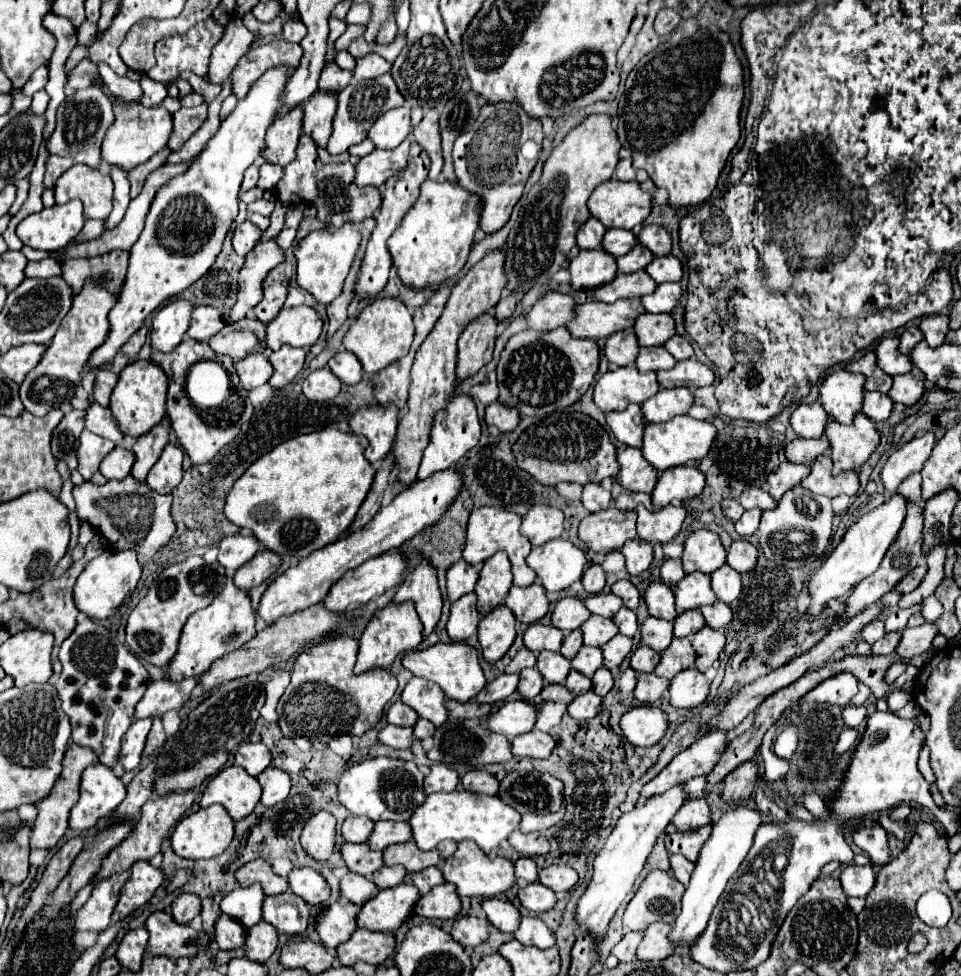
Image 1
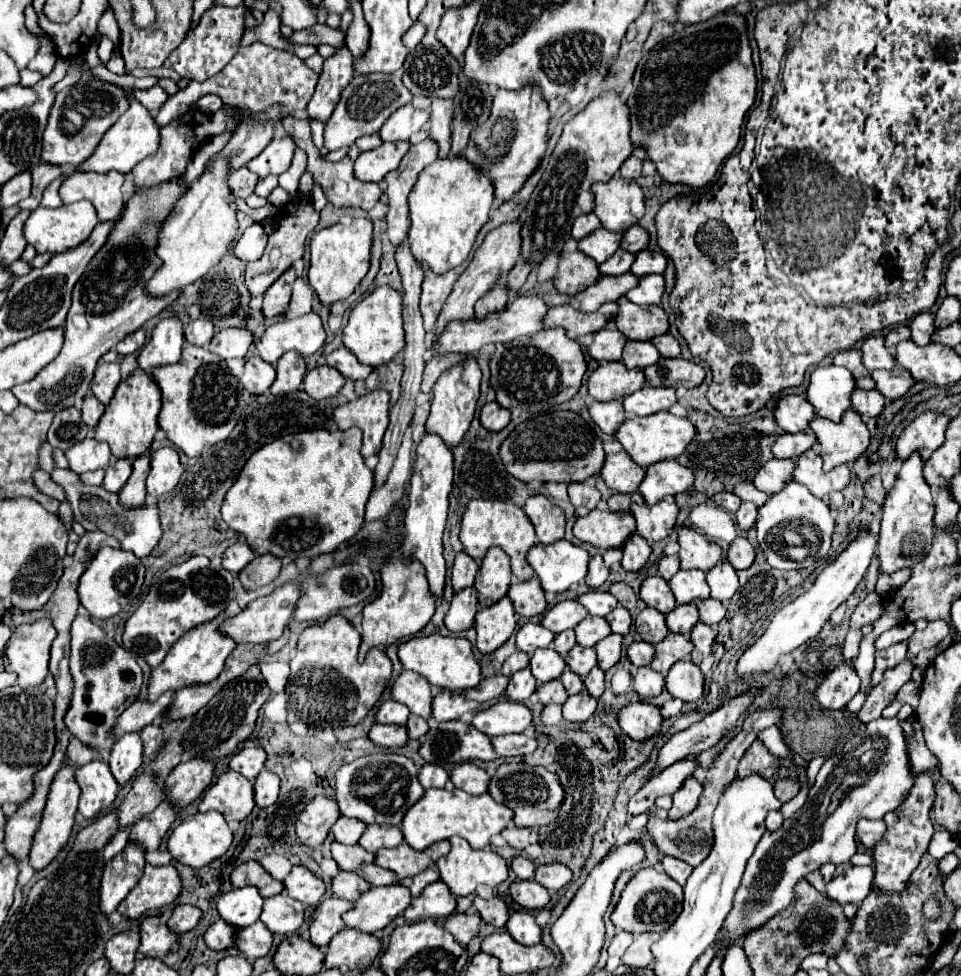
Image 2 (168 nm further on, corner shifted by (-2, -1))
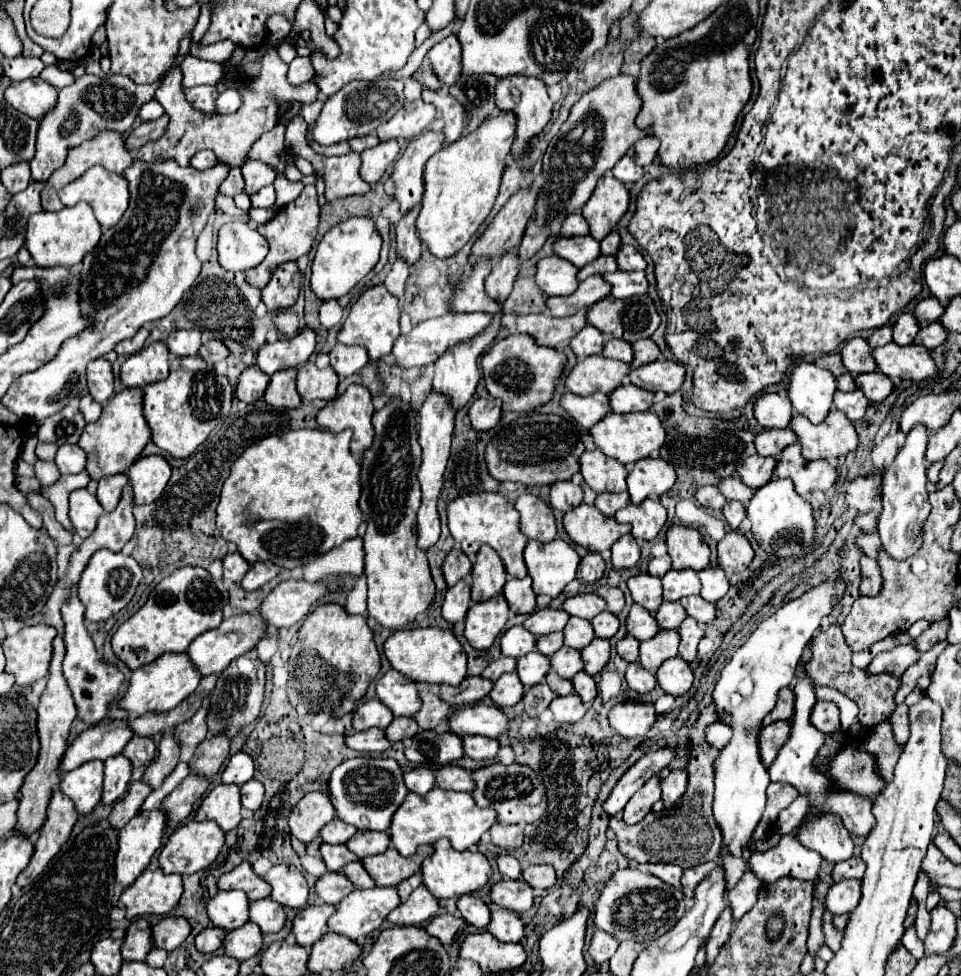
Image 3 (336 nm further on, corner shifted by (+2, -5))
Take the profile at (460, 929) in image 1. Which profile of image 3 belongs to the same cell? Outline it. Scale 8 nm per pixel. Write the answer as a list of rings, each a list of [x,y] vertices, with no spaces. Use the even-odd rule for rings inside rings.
[[[437,915],[429,921],[429,925],[425,927],[425,931],[433,937],[437,937],[445,947],[451,947],[453,939],[457,937],[457,933],[461,933],[461,929],[465,927],[465,921],[461,917],[453,917],[453,915]]]

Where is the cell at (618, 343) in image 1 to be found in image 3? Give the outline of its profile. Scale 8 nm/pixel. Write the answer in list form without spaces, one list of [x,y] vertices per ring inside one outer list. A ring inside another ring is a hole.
[[[585,325],[585,329],[581,329],[581,333],[577,333],[569,341],[569,347],[579,359],[583,359],[589,355],[599,355],[603,349],[603,343],[605,343],[603,333],[593,325]]]

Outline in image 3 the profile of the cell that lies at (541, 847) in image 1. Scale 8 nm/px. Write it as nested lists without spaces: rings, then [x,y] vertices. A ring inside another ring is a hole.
[[[495,823],[491,829],[491,843],[503,849],[515,849],[523,845],[523,829],[519,825],[501,825]]]

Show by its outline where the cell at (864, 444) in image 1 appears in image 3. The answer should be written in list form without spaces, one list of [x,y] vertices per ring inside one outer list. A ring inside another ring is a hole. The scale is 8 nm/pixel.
[[[833,409],[819,425],[809,423],[807,417],[795,415],[789,427],[797,435],[805,459],[841,457],[855,451],[859,443],[853,423],[839,409]]]

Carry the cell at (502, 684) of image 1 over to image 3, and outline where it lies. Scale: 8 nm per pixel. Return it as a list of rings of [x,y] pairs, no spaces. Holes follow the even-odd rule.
[[[467,677],[457,687],[441,685],[441,699],[447,701],[451,707],[465,707],[465,705],[479,703],[483,697],[487,697],[491,687],[493,683],[483,677]]]

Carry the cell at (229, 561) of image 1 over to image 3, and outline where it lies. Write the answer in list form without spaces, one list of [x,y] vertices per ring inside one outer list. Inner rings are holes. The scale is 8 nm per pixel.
[[[229,553],[223,559],[223,577],[233,583],[239,583],[249,569],[251,565],[239,553]]]

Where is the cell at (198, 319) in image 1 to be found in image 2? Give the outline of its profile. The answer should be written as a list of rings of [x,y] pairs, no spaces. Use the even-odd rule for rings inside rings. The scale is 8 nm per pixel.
[[[201,317],[197,321],[191,321],[185,327],[185,339],[189,343],[193,343],[193,345],[199,345],[199,347],[207,347],[209,341],[213,339],[213,333],[215,333],[213,321],[209,321],[207,317]]]

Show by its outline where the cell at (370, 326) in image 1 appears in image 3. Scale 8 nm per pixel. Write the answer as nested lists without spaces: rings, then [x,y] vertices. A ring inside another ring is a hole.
[[[375,285],[367,289],[357,303],[351,307],[341,331],[339,331],[339,341],[345,345],[361,345],[367,349],[369,357],[373,361],[379,361],[383,355],[389,355],[393,349],[393,341],[399,335],[399,317],[401,317],[401,307],[399,299],[391,295],[385,285]]]

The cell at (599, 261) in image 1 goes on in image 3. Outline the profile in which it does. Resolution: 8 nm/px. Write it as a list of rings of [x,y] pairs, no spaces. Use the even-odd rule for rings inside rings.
[[[545,257],[537,263],[535,283],[545,295],[571,295],[579,281],[577,281],[577,267],[561,257]]]

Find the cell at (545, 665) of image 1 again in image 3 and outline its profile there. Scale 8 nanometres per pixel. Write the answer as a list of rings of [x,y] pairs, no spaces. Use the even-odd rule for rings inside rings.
[[[531,651],[529,655],[523,655],[517,659],[517,675],[525,687],[533,687],[543,681],[543,677],[549,673],[551,665],[545,655],[539,651]]]

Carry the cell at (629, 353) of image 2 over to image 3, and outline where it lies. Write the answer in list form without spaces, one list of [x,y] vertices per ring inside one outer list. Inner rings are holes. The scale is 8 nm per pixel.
[[[609,339],[605,345],[603,345],[603,357],[613,357],[613,359],[619,359],[619,361],[633,361],[633,349],[627,341],[621,341],[621,339]]]

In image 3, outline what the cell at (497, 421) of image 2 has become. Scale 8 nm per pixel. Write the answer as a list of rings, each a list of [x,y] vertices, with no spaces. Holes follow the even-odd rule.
[[[493,397],[477,399],[469,409],[469,419],[471,419],[473,429],[477,431],[493,429],[501,419],[501,401]]]

